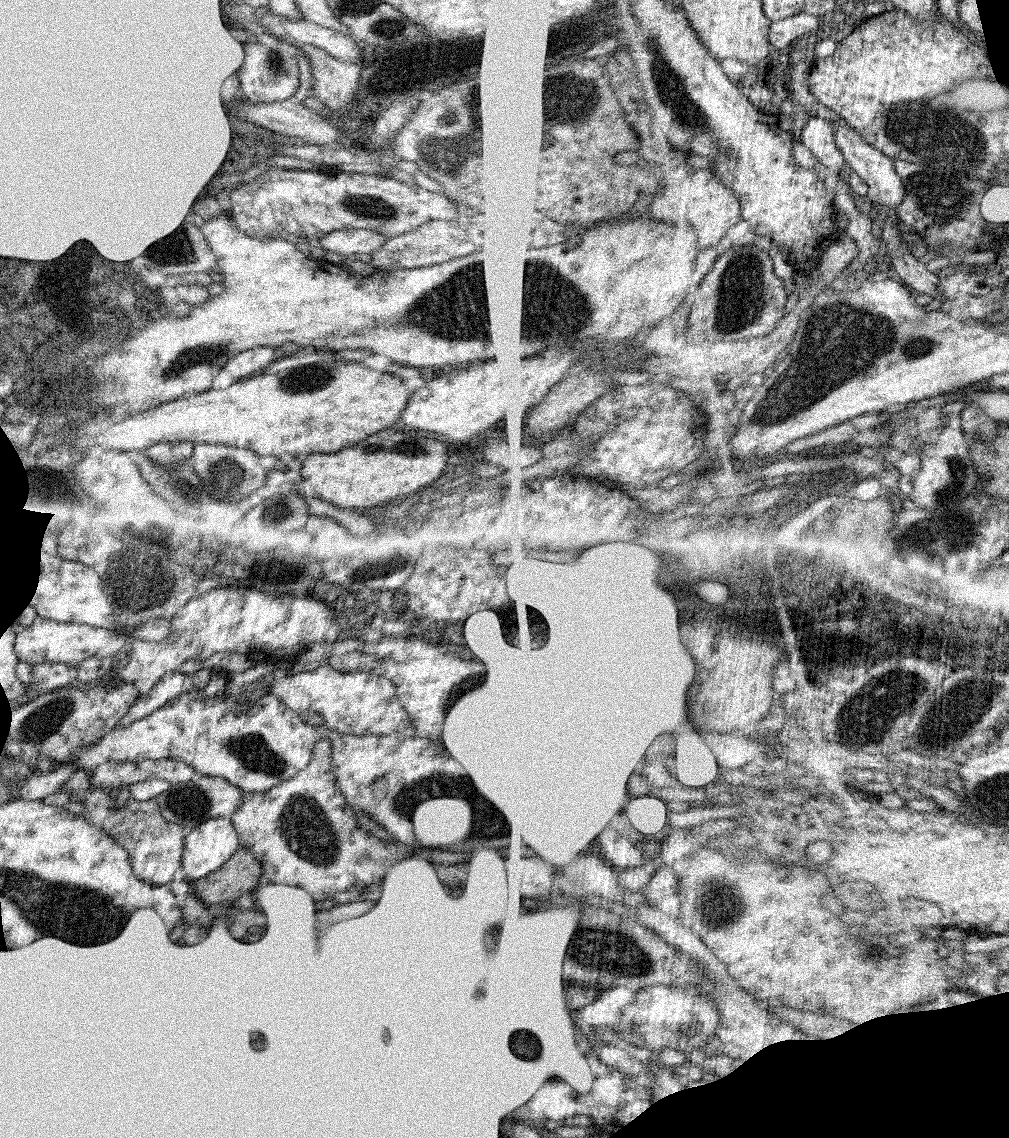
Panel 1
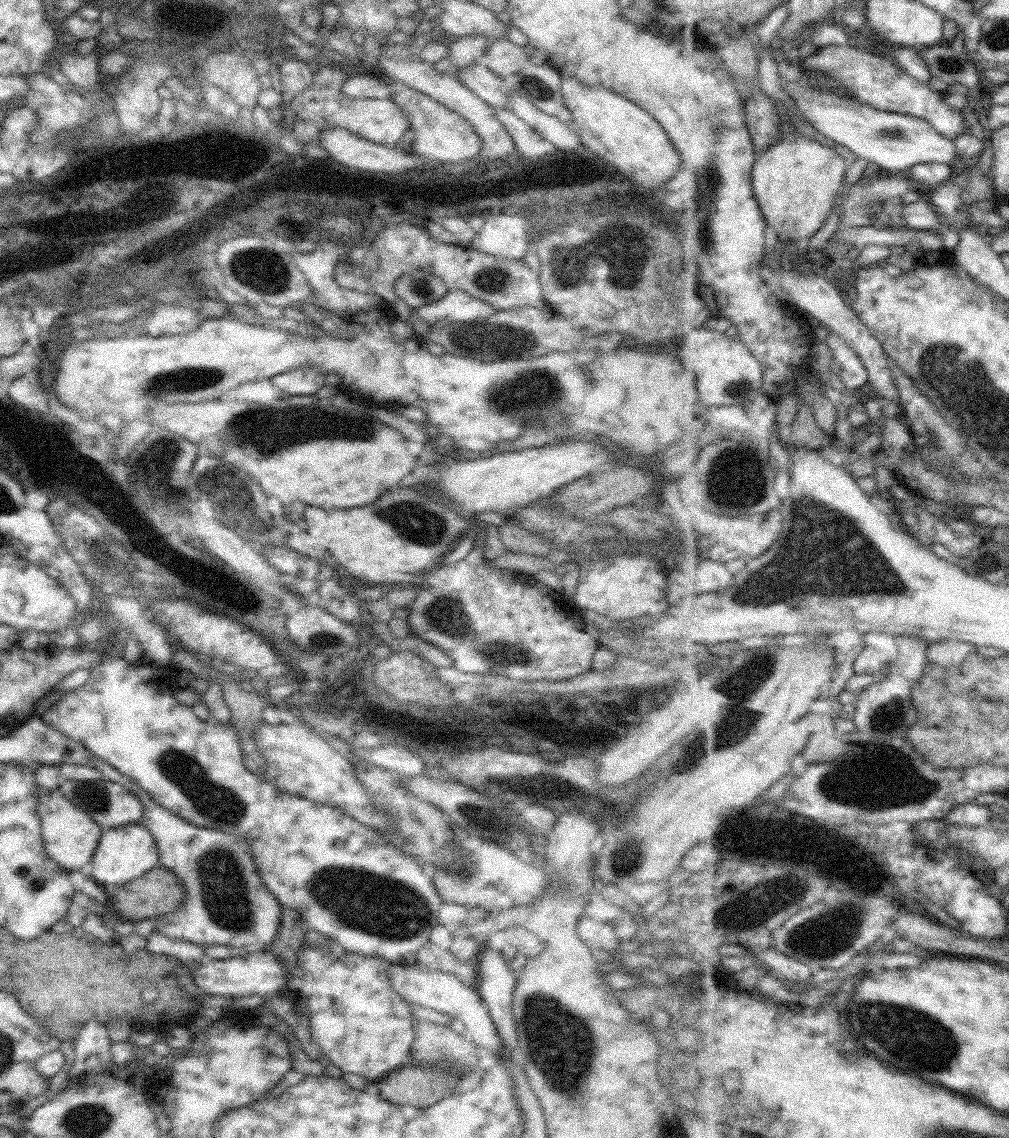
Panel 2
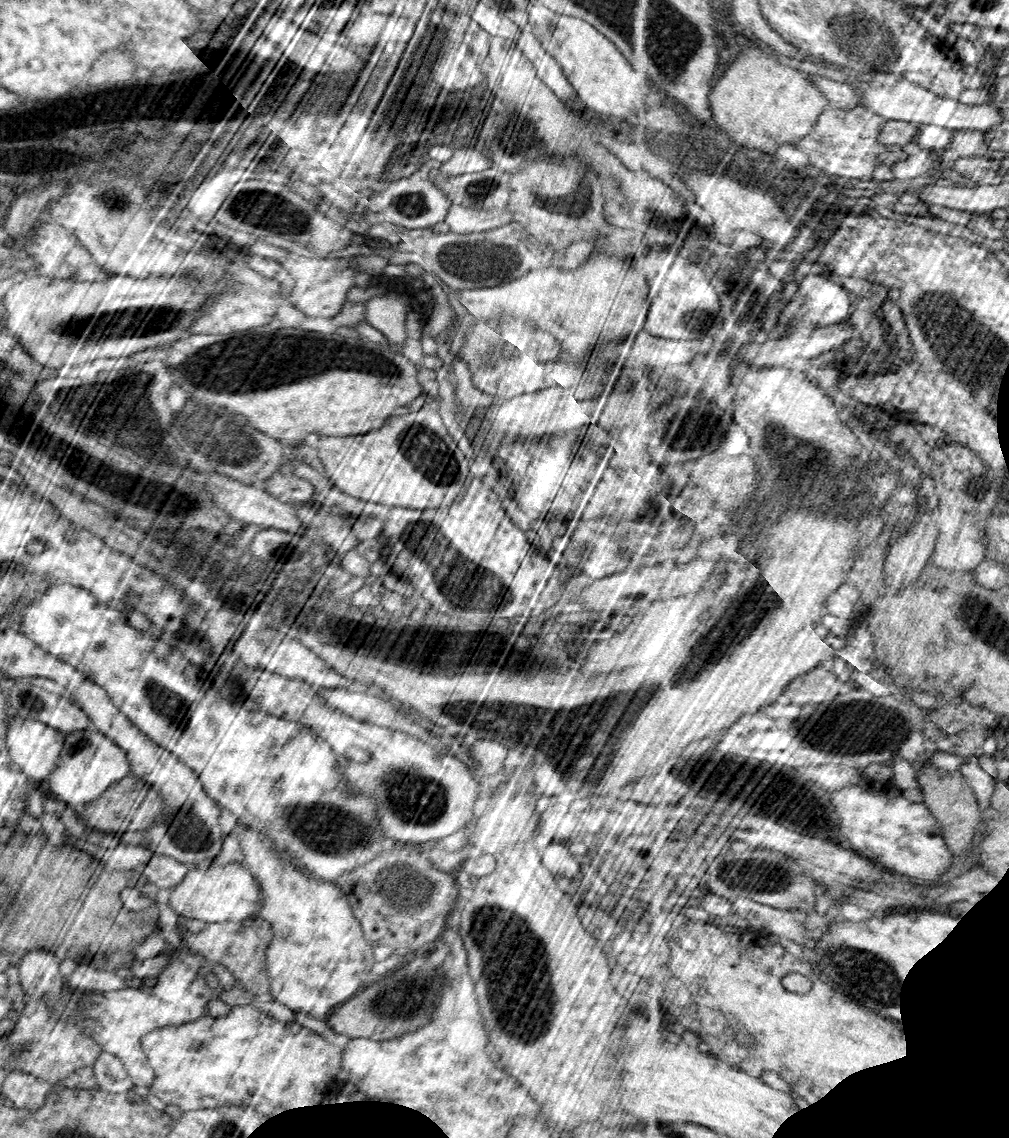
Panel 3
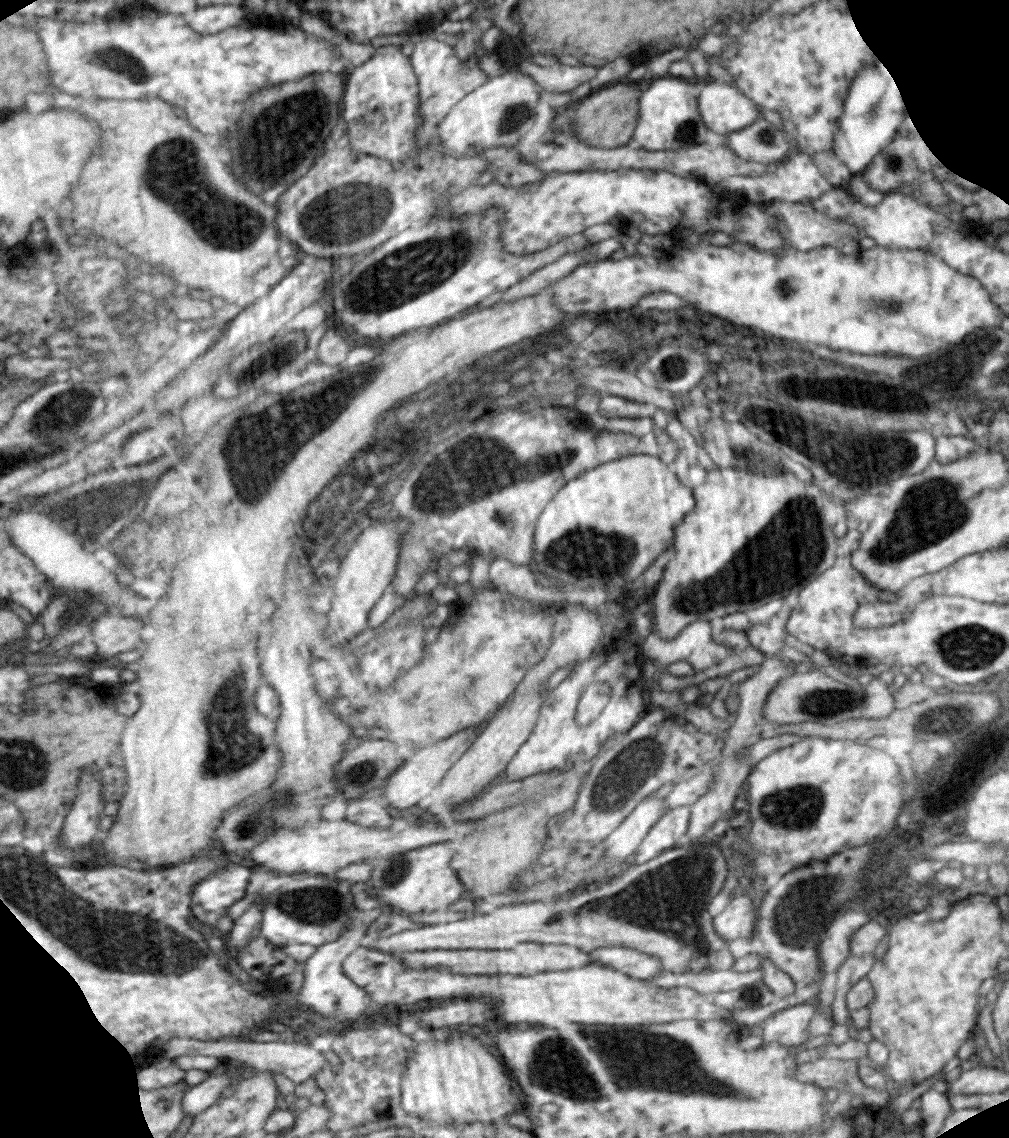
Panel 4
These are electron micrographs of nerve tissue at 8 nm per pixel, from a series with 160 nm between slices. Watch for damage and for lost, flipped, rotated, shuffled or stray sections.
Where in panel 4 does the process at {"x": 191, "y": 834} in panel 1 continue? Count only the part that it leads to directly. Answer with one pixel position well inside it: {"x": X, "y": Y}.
{"x": 668, "y": 116}

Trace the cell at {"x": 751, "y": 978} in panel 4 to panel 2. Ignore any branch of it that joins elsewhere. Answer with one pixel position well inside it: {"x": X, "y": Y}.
{"x": 487, "y": 86}

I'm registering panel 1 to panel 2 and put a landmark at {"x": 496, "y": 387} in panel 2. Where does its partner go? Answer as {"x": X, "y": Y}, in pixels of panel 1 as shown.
{"x": 442, "y": 297}

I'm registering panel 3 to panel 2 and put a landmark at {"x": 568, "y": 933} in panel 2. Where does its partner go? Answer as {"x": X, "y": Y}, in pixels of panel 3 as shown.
{"x": 522, "y": 853}

